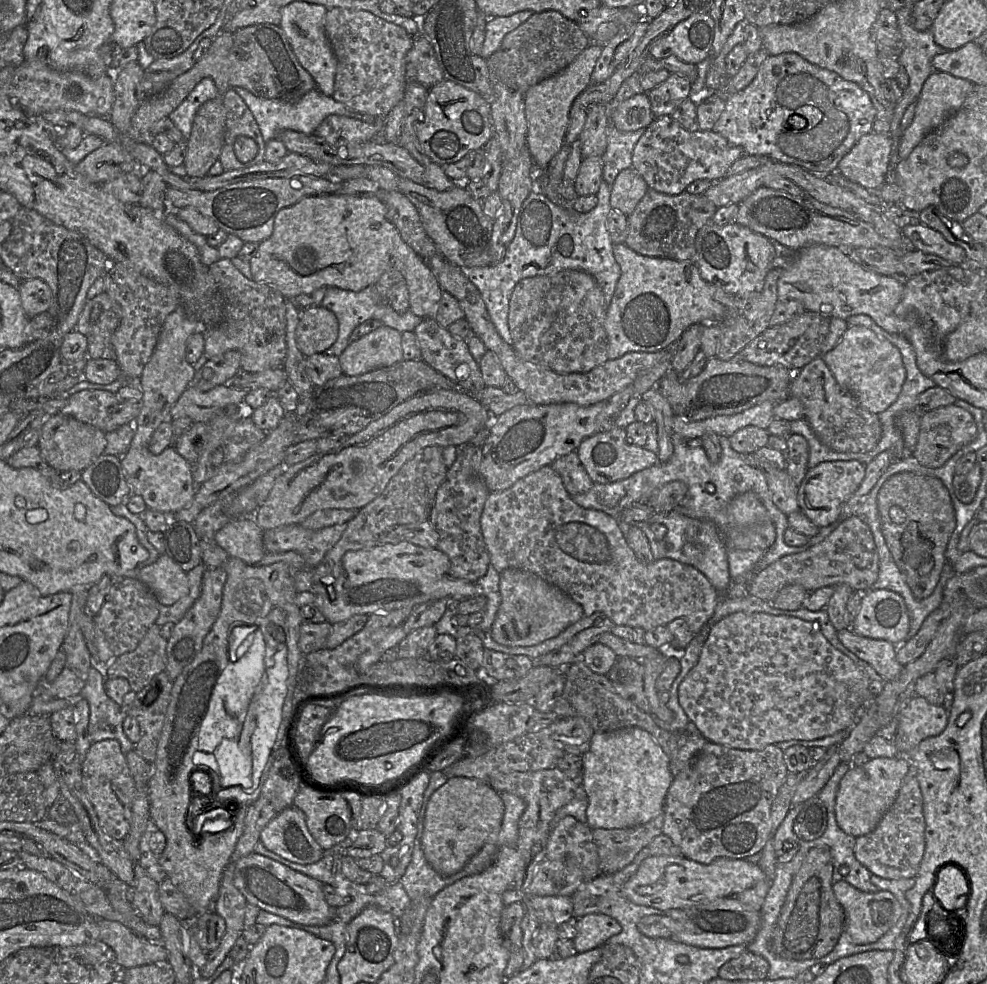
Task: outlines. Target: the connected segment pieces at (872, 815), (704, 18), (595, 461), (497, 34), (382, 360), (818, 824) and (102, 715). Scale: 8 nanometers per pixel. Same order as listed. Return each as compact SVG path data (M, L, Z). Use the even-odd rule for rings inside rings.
M905 756L877 757L862 766L851 766L841 779L836 795L835 813L840 829L855 838L872 832L893 805L909 766Z
M709 14L691 15L654 43L650 56L655 59L674 56L696 65L711 56L714 30L715 23Z
M613 426L584 439L576 453L594 483L623 480L659 463L658 454L628 441L626 428Z
M525 10L510 16L488 17L485 39L480 57L488 59L494 52L499 50L505 35L526 22L532 14L532 11Z
M380 326L369 334L352 341L339 356L342 373L358 376L392 366L403 360L401 333Z
M816 795L804 803L803 810L794 822L794 832L800 839L812 841L824 834L827 824L826 806Z
M94 664L86 675L86 682L80 692L80 697L88 702L89 722L87 726L87 738L91 743L106 739L117 740L124 754L134 748L134 744L129 741L123 732L122 723L127 716L120 710L119 704L109 698L104 690L105 675L100 664Z

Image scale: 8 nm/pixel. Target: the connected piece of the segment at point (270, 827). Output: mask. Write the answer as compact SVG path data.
M293 805L269 821L260 841L268 850L299 864L313 864L324 854L307 827L304 812Z

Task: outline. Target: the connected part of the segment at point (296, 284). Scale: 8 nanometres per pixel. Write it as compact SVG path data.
M309 196L281 209L275 217L271 236L259 243L258 251L248 263L254 282L277 289L289 300L322 287L358 292L374 285L390 269L403 275L409 292L409 309L418 317L433 318L444 292L426 262L403 241L399 231L387 219L385 205L375 196Z

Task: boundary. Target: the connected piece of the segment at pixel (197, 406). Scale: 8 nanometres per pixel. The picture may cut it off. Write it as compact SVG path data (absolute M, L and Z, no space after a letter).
M217 385L208 391L188 386L170 410L170 419L188 417L193 422L209 422L227 406L243 406L248 391Z

